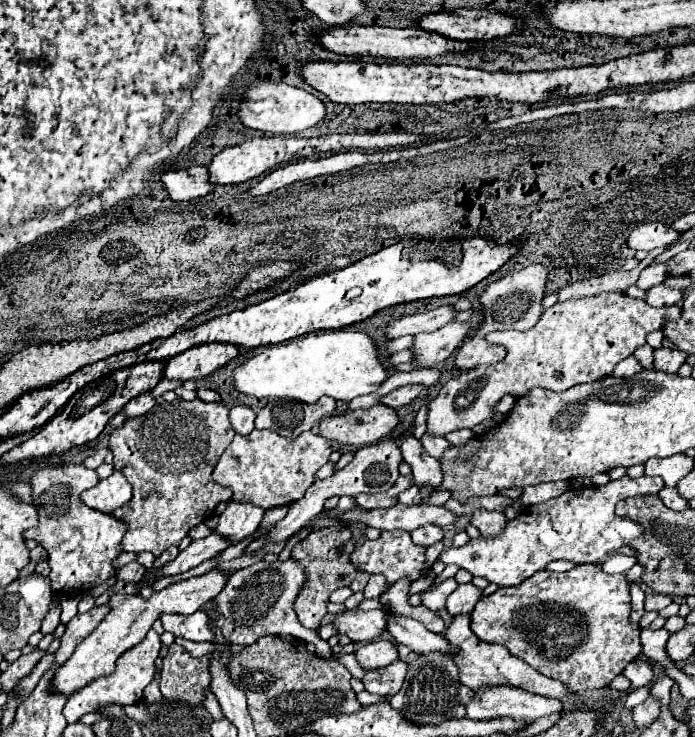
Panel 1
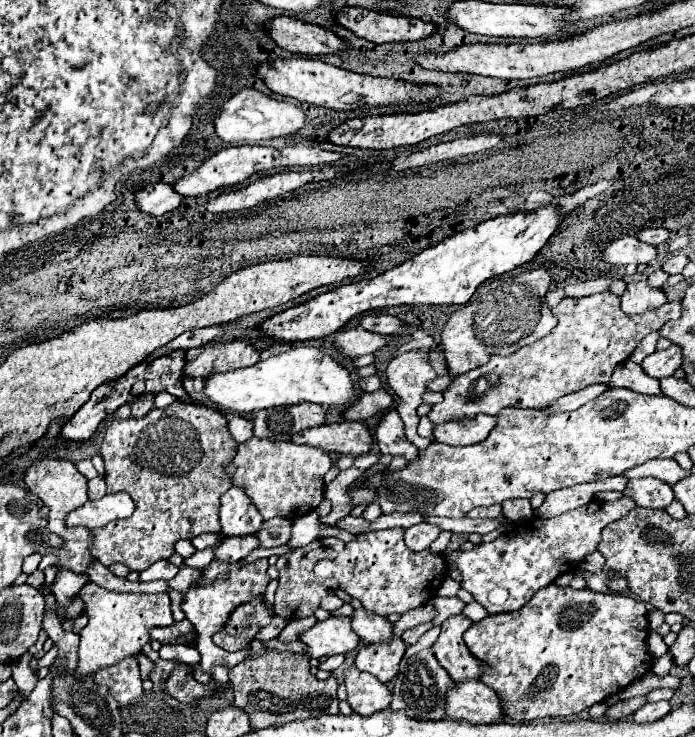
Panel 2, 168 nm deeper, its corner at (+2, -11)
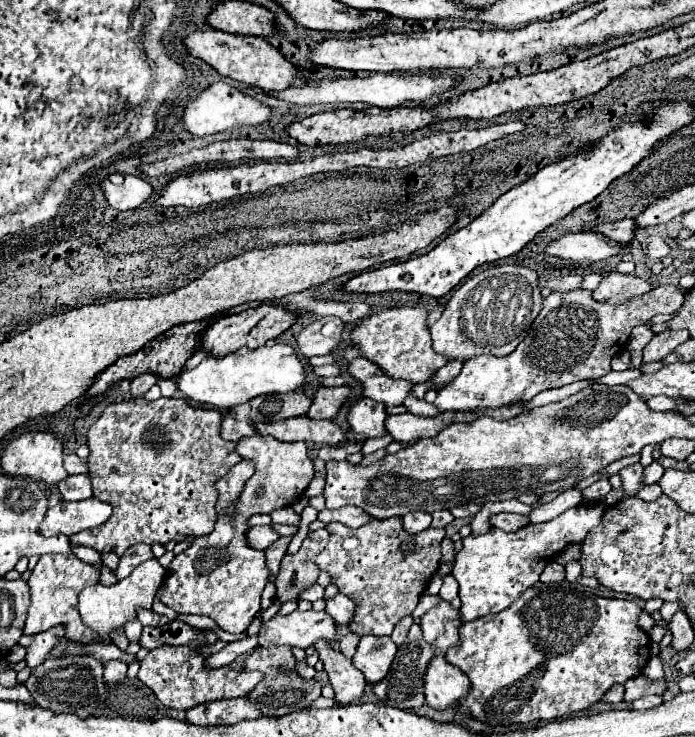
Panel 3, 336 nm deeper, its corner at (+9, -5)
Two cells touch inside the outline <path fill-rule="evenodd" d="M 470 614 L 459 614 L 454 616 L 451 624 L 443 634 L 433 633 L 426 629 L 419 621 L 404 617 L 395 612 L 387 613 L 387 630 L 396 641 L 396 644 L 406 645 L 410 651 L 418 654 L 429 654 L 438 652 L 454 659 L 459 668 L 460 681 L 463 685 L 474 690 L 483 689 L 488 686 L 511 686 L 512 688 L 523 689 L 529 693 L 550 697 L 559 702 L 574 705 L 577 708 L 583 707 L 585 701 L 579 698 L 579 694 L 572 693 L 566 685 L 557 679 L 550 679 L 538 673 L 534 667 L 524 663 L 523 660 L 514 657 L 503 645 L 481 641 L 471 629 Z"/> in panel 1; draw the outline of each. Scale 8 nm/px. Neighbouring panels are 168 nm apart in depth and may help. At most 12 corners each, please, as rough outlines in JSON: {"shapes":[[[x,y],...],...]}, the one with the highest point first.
{"shapes":[[[387,613],[396,644],[418,654],[438,652],[454,659],[451,642],[419,621]],[[470,614],[443,636],[460,681],[474,690],[511,686],[583,707],[557,679],[538,673],[503,645],[481,641]]]}

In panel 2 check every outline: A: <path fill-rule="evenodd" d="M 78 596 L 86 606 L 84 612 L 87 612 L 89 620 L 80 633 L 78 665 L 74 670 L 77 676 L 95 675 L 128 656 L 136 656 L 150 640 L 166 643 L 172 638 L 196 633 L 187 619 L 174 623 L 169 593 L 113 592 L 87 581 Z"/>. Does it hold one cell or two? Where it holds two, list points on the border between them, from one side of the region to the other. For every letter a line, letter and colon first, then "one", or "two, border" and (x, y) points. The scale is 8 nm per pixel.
A: two, border (173, 623), (153, 627), (148, 632), (150, 639)

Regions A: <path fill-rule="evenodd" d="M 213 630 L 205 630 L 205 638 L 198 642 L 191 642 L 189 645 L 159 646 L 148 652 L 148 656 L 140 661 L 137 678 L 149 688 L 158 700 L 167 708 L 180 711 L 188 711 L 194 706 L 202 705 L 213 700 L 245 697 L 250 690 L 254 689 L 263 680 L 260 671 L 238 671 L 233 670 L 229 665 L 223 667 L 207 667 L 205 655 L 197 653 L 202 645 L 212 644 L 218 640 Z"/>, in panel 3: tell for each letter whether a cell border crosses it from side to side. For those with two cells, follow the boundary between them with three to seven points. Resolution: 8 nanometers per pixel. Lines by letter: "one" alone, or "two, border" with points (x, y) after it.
A: one

